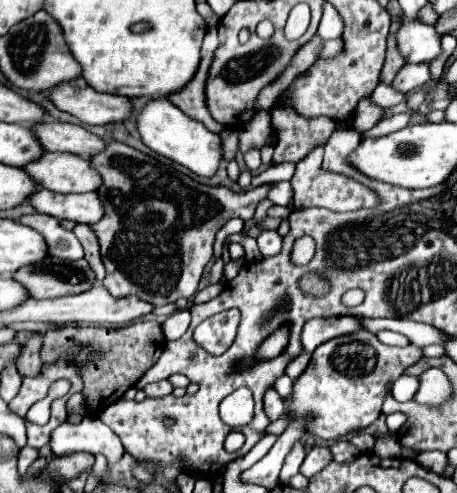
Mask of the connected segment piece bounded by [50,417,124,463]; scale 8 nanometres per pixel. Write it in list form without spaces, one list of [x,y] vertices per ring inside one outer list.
[[[84,417],[80,423],[62,423],[52,431],[50,441],[56,441],[54,453],[56,449],[62,449],[60,441],[64,441],[66,451],[86,451],[92,455],[102,453],[112,463],[116,463],[124,453],[116,433],[112,433],[98,417]]]

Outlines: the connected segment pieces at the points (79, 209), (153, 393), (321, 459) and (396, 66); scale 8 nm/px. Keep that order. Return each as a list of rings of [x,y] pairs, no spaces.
[[[38,189],[34,195],[30,195],[28,203],[38,213],[52,215],[56,219],[70,219],[76,223],[96,223],[102,219],[104,209],[100,203],[100,197],[96,193],[54,193],[48,189]]]
[[[164,379],[164,381],[156,381],[156,383],[146,385],[146,387],[144,387],[144,393],[146,393],[146,397],[158,399],[158,397],[166,397],[166,395],[170,395],[172,389],[174,389],[172,383],[170,383],[168,379]]]
[[[314,445],[314,447],[308,451],[308,455],[306,455],[306,459],[304,459],[302,467],[300,467],[300,473],[302,473],[304,477],[312,477],[312,475],[316,475],[320,469],[324,469],[330,461],[332,461],[330,449],[328,449],[326,445]]]
[[[390,35],[390,37],[388,37],[388,47],[386,47],[386,61],[384,61],[384,67],[382,67],[382,73],[380,73],[380,81],[392,83],[392,77],[400,71],[400,67],[402,67],[404,63],[406,63],[406,61],[404,61],[402,55],[398,53],[396,39],[394,39],[394,35]]]

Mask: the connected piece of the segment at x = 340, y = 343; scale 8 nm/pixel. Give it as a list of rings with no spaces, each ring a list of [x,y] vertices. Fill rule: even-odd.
[[[366,329],[334,337],[316,347],[304,373],[294,379],[292,395],[286,399],[286,413],[290,419],[296,419],[296,415],[312,415],[308,433],[324,441],[338,441],[374,423],[382,413],[386,385],[396,381],[405,369],[420,359],[420,347],[388,347]]]

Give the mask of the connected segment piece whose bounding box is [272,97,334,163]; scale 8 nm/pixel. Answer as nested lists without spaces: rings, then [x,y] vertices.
[[[282,97],[272,107],[272,129],[278,137],[274,149],[274,163],[292,161],[298,163],[314,147],[326,143],[334,131],[334,121],[328,117],[304,119],[294,113],[294,109],[284,107]]]

